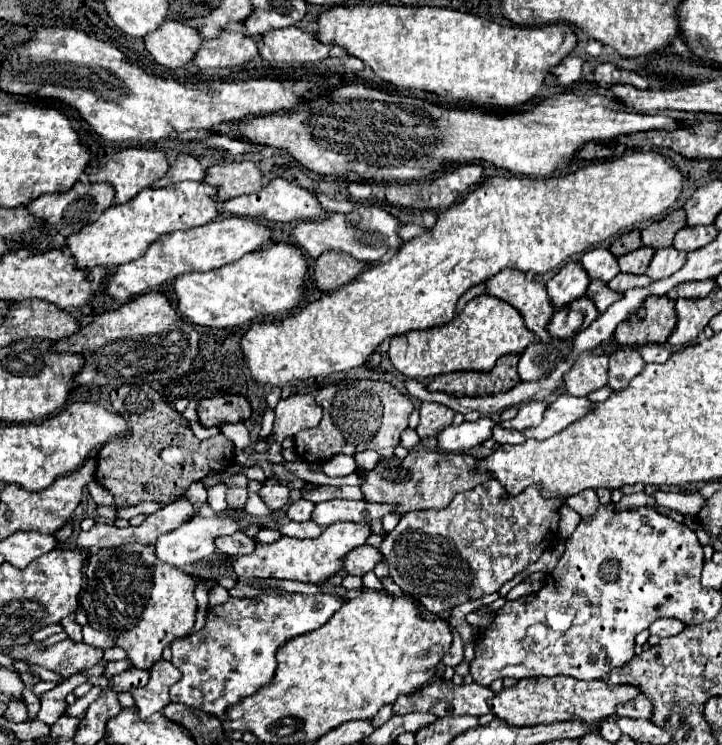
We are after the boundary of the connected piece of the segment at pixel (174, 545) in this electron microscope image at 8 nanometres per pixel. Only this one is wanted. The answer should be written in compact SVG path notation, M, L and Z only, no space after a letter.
M195 516L189 520L189 524L183 524L181 528L159 536L155 550L157 558L173 564L177 568L185 568L193 562L205 560L215 552L213 540L217 536L233 534L241 528L241 522L237 516L215 516L215 518L201 518Z

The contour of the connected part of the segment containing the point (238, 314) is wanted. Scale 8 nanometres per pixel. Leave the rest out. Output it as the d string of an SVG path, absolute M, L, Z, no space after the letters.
M271 244L269 248L261 248L259 252L249 252L233 264L213 268L207 272L185 272L173 280L173 290L177 296L177 310L199 326L209 328L233 328L241 324L250 323L261 316L285 316L291 308L297 308L303 292L305 292L305 278L307 278L307 264L305 256L299 248L291 244Z

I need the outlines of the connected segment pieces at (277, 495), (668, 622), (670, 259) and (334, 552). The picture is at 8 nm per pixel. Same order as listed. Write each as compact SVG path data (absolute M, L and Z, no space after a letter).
M267 478L259 490L259 496L269 506L269 510L279 510L289 502L289 488L275 478Z
M663 618L663 620L657 620L649 632L651 634L657 634L661 638L667 638L667 636L677 636L681 630L685 628L685 624L681 624L681 620L673 620L673 618Z
M673 246L669 248L661 248L655 252L649 268L645 274L649 274L651 280L661 280L661 278L667 278L671 274L675 274L679 268L683 268L687 260L687 252L681 252L681 250L675 250Z
M335 522L327 526L321 536L313 540L299 540L299 538L279 538L271 544L257 542L255 550L245 556L237 556L231 562L233 572L239 578L281 578L281 580L299 580L299 582L311 582L319 584L327 578L335 576L343 568L345 556L367 542L371 536L371 524L369 522Z

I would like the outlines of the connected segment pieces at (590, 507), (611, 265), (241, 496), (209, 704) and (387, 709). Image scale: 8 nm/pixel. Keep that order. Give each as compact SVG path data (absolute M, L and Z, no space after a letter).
M585 490L585 492L579 492L575 496L569 496L565 500L565 504L569 508L573 508L579 516L591 516L599 508L599 500L597 500L595 490Z
M593 248L593 250L585 252L581 258L581 264L587 270L591 280L597 278L597 280L609 282L613 276L619 274L617 258L607 248Z
M237 486L227 488L227 502L229 502L229 506L235 508L235 510L243 508L245 502L247 502L247 490L245 490L245 488L237 488Z
M263 592L257 598L229 598L225 604L211 608L213 612L207 614L207 622L197 634L183 638L183 640L175 640L171 644L171 650L173 650L171 662L183 674L181 680L173 684L169 690L171 702L187 704L191 708L209 712L221 720L227 706L255 694L261 686L271 682L275 668L277 668L275 652L281 644L295 638L297 634L305 634L305 632L311 632L323 626L343 606L343 602L345 602L345 596L341 594L305 596L305 594L267 594Z
M385 704L379 708L379 711L377 712L377 716L371 720L371 724L373 724L373 728L377 729L380 726L383 726L389 718L393 716L393 708L392 704Z

